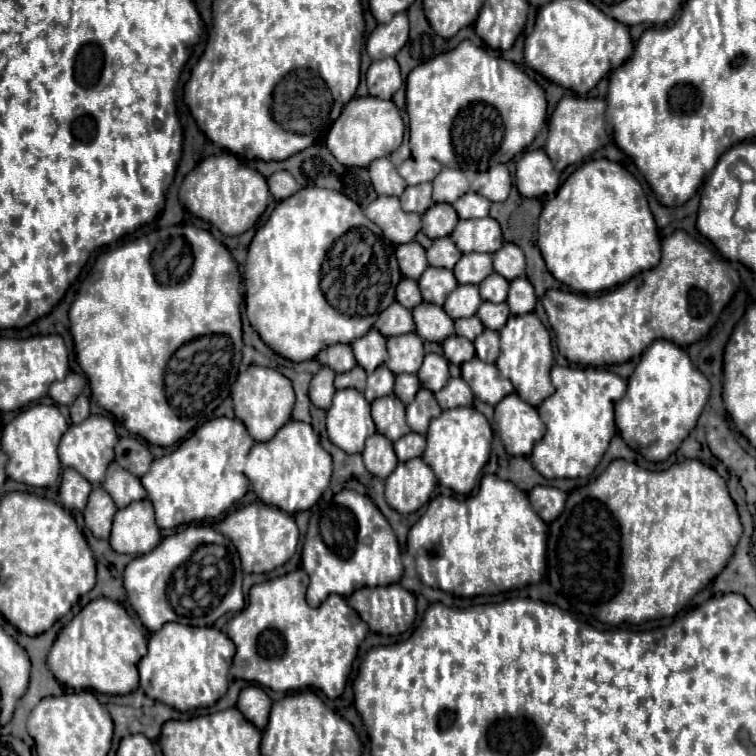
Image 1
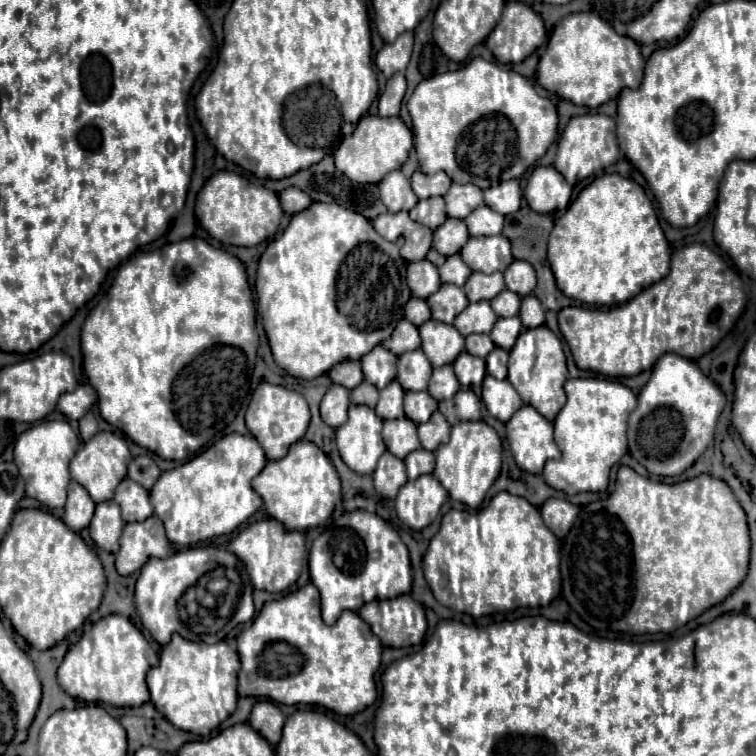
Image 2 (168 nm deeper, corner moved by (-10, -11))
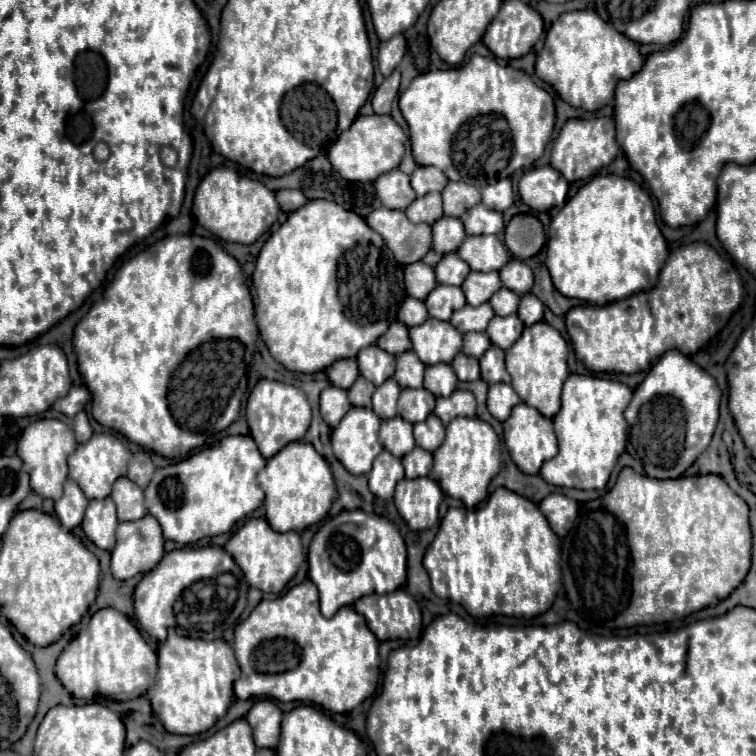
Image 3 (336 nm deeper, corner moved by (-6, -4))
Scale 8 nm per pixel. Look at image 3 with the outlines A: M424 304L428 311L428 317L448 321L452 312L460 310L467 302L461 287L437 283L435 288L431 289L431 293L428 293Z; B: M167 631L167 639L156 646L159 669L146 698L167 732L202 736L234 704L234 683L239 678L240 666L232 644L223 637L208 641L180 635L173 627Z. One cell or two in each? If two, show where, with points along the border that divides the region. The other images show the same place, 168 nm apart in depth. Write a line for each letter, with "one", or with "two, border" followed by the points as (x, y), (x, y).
A: one
B: one

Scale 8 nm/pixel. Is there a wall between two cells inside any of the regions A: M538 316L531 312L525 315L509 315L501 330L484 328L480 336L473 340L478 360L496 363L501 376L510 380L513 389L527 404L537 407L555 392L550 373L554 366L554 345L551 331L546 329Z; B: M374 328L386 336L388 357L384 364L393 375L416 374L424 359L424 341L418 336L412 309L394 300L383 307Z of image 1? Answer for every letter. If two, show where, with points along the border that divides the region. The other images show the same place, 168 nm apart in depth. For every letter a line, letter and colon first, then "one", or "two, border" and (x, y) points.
A: two, border (498, 331), (499, 353), (495, 360), (496, 362)
B: two, border (415, 331), (407, 331), (404, 334), (388, 335), (386, 337)

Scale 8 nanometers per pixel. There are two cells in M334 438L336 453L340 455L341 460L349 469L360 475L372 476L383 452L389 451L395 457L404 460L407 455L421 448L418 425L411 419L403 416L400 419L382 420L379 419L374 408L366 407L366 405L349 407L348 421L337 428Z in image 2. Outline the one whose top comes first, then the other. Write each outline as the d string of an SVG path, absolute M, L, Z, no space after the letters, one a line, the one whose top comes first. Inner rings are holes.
M355 405L349 407L348 421L337 428L335 451L355 473L372 476L380 456L388 451L383 442L383 422L374 408Z
M406 416L400 419L384 420L382 436L387 450L401 460L421 448L418 425Z

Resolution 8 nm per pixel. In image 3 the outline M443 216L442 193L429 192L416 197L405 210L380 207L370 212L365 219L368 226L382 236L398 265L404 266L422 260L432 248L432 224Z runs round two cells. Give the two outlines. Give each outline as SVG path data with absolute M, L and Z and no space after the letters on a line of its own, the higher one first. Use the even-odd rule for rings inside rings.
M429 192L425 196L416 197L404 210L412 223L432 225L444 216L442 207L442 193Z
M380 207L365 219L382 236L399 266L422 260L432 248L432 225L410 222L404 210Z

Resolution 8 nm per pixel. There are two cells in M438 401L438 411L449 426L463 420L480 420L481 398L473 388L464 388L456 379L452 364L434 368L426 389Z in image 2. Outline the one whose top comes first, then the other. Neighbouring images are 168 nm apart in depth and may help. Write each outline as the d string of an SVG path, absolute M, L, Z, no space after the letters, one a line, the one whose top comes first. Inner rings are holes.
M449 364L434 368L430 377L430 383L428 383L428 389L426 390L431 395L431 398L441 402L452 399L462 389L464 387L456 379L454 370L452 370L452 364Z
M473 388L459 390L452 399L438 402L438 411L447 419L449 426L463 420L480 420L481 398Z

